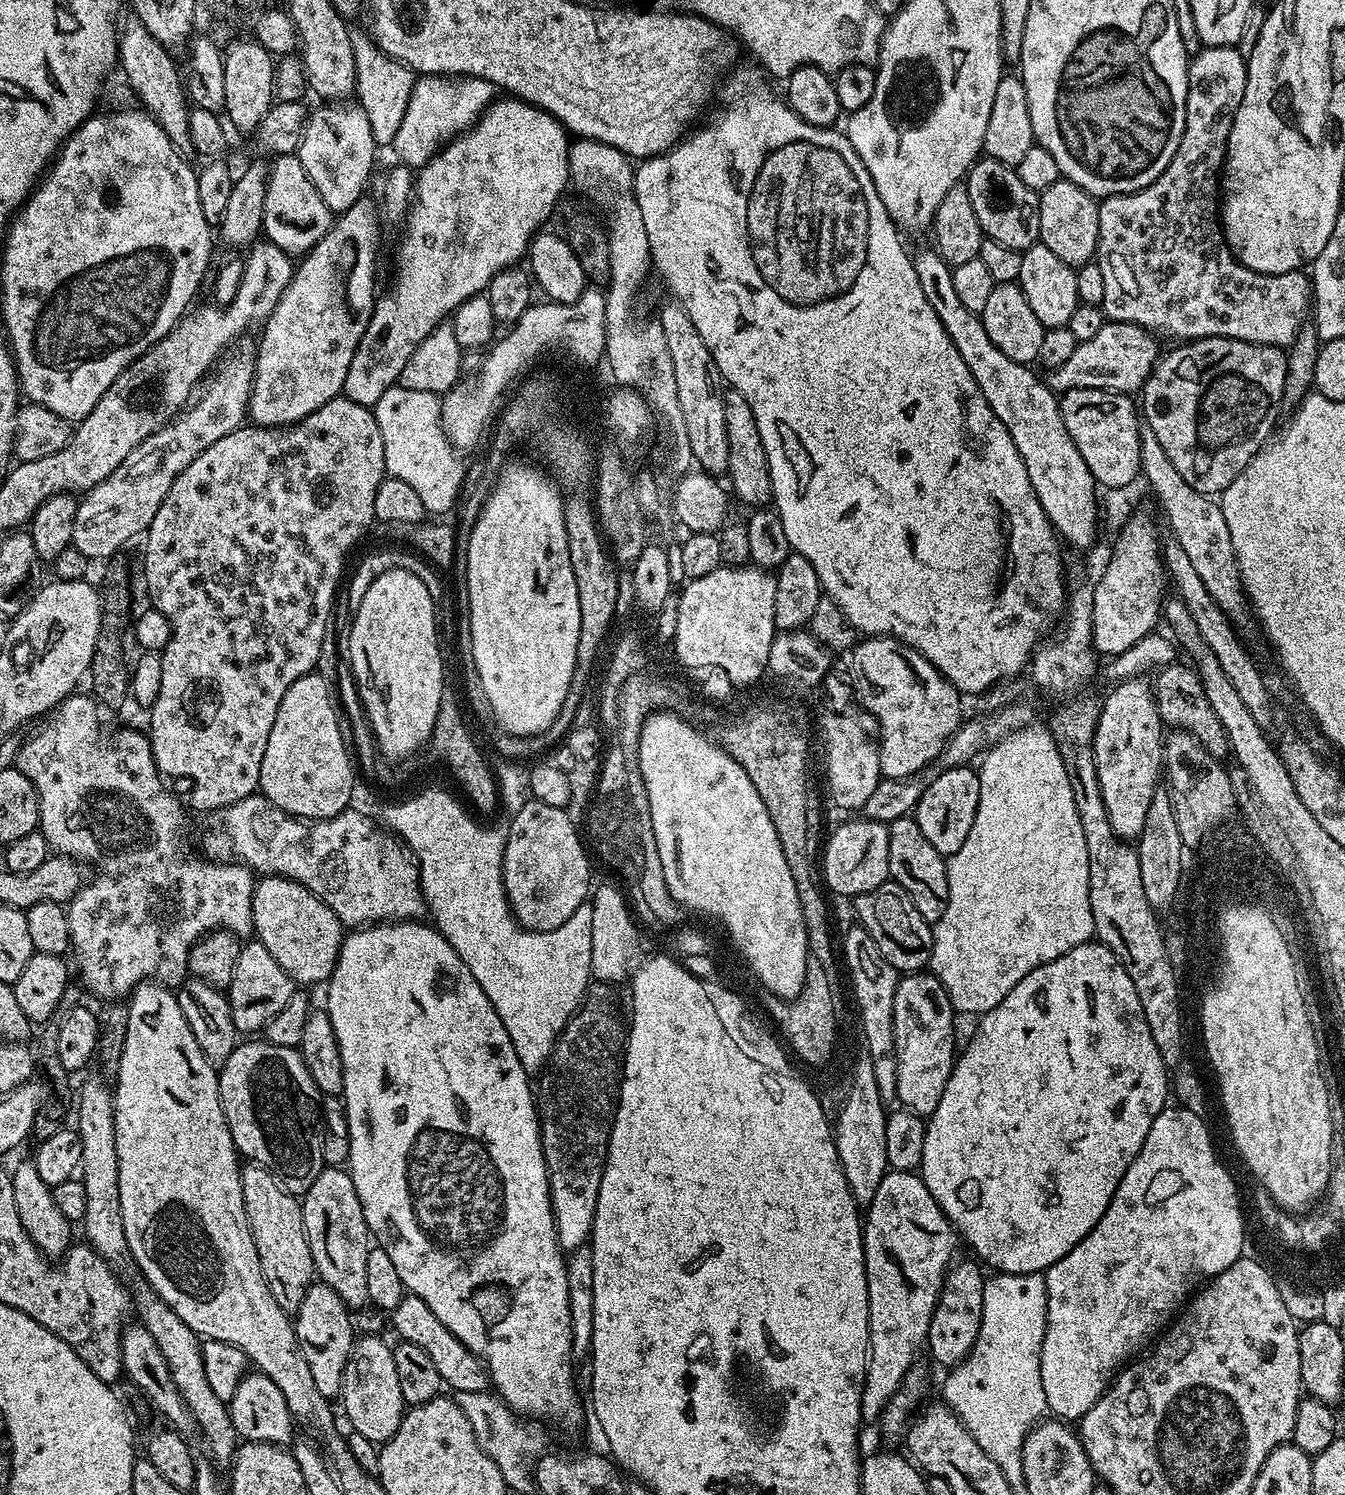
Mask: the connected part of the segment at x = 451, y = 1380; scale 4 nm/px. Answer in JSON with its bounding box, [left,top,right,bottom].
[390,1294,490,1393]

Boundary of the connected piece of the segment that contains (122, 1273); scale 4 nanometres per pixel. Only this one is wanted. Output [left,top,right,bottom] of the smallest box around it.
[74,1080,238,1465]

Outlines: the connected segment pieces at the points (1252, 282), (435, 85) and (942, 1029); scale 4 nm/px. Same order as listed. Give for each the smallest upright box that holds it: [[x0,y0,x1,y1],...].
[[1095,47,1314,349],[390,74,494,170],[894,970,958,1118]]

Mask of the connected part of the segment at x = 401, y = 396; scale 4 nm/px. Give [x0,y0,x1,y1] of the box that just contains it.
[374,386,465,513]

